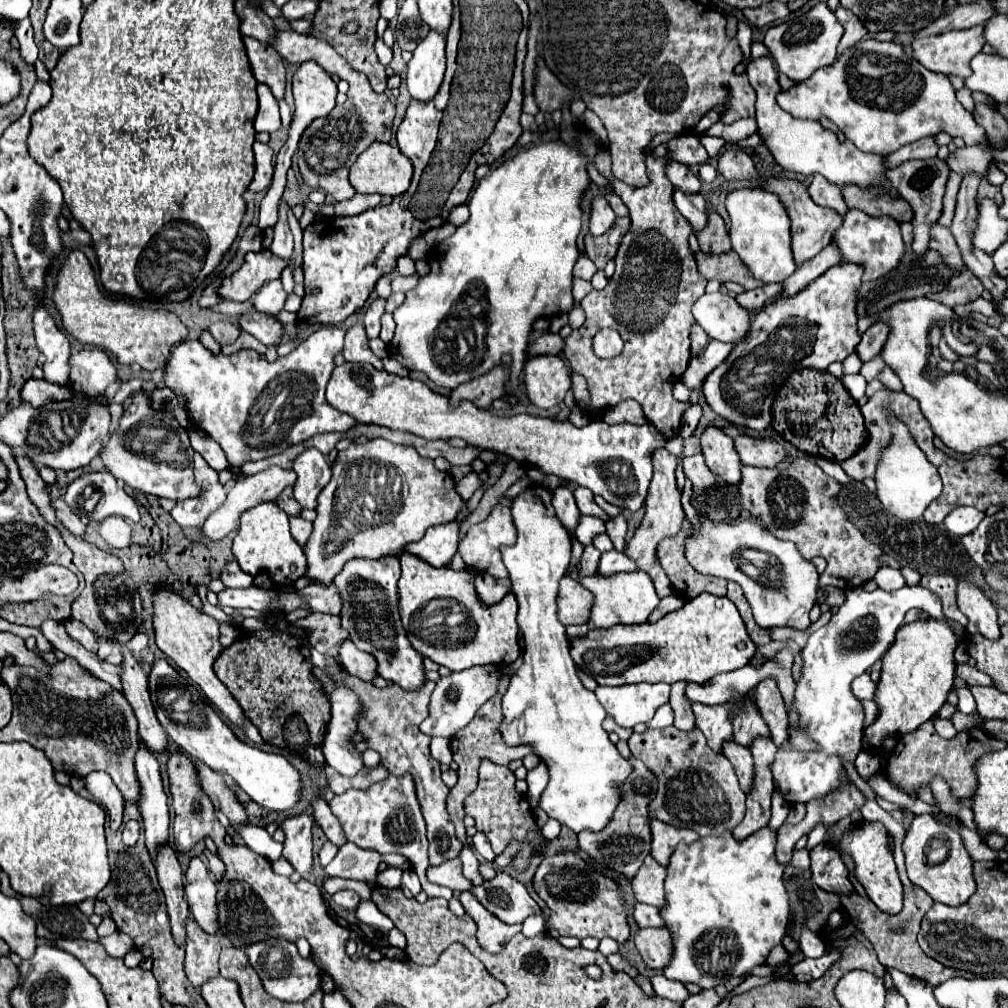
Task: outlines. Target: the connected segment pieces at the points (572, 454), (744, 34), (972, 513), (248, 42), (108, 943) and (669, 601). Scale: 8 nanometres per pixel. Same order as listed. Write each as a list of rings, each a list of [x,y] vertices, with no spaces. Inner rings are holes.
[[[345,362],[343,366],[337,366],[329,386],[327,386],[327,400],[333,408],[339,408],[341,412],[353,416],[357,422],[361,424],[379,424],[391,430],[403,430],[415,436],[421,436],[425,440],[451,440],[451,438],[463,438],[469,446],[481,448],[481,450],[493,450],[505,456],[511,456],[517,462],[525,462],[531,464],[535,468],[541,468],[545,474],[555,474],[563,480],[575,482],[579,486],[589,488],[593,494],[603,496],[607,502],[621,506],[623,510],[639,510],[645,502],[647,496],[647,486],[651,482],[651,454],[657,448],[665,446],[665,436],[651,426],[649,422],[639,424],[607,424],[603,420],[595,420],[589,422],[583,428],[573,426],[569,420],[551,420],[551,418],[539,418],[539,416],[531,416],[531,414],[517,414],[517,416],[509,416],[509,418],[501,418],[495,416],[487,410],[477,408],[473,402],[459,402],[457,406],[449,404],[449,396],[441,396],[429,390],[429,386],[425,386],[419,380],[411,380],[411,378],[401,378],[395,374],[389,374],[385,370],[375,370],[371,364],[349,364]]]
[[[739,22],[739,30],[737,30],[737,42],[743,50],[743,62],[749,60],[749,52],[751,52],[751,28],[745,22]]]
[[[959,506],[955,508],[947,518],[945,518],[945,526],[951,534],[955,536],[965,536],[965,534],[971,534],[979,522],[983,520],[985,512],[977,510],[977,508],[971,508],[971,506]]]
[[[243,38],[245,48],[247,48],[247,56],[253,68],[253,74],[257,78],[257,82],[267,84],[273,92],[273,96],[277,96],[277,100],[285,98],[285,64],[283,58],[275,52],[275,48],[271,48],[269,44],[263,44],[255,38]]]
[[[115,932],[107,938],[101,938],[101,944],[105,946],[105,950],[111,956],[117,956],[117,958],[123,958],[127,952],[131,952],[135,948],[133,940],[127,934],[121,934],[121,932]]]
[[[667,596],[667,598],[663,598],[661,602],[659,602],[659,606],[655,608],[655,612],[651,614],[651,622],[657,622],[661,616],[665,616],[667,612],[673,612],[673,610],[679,610],[683,606],[683,600],[681,598],[677,598],[677,596]]]

